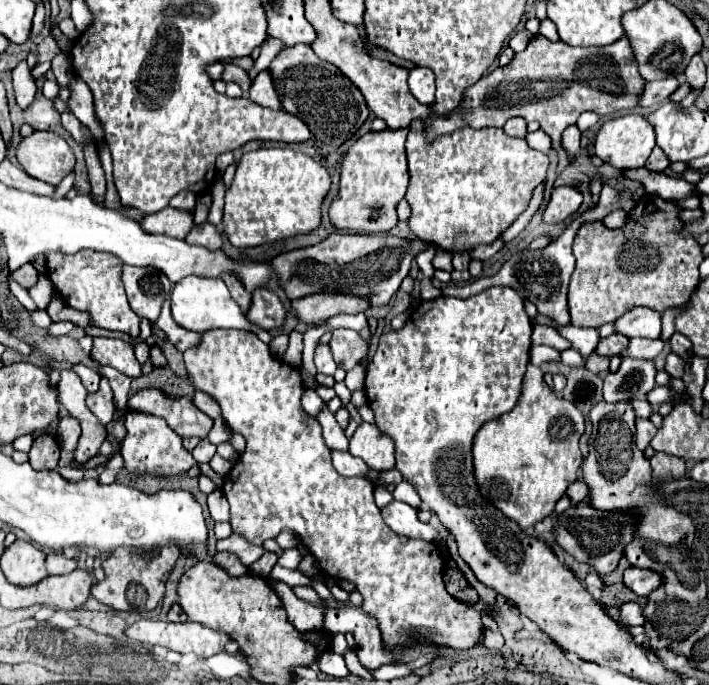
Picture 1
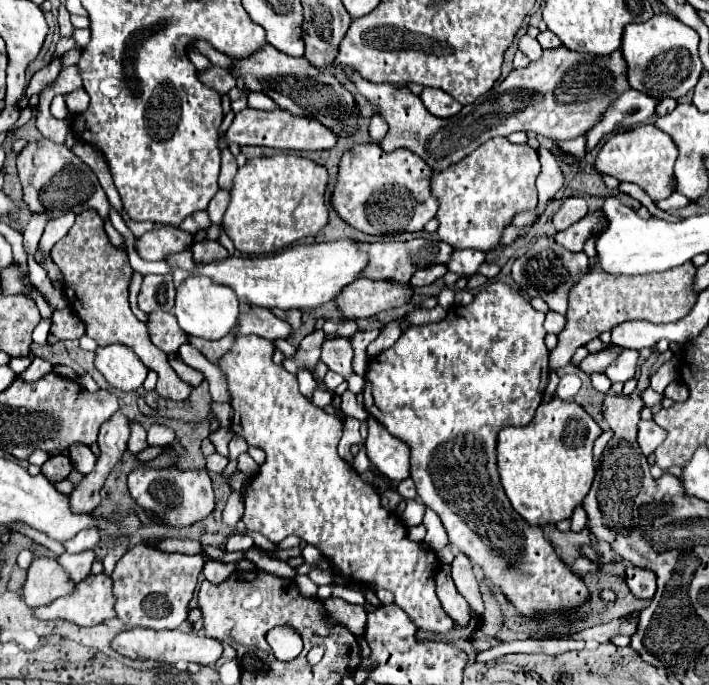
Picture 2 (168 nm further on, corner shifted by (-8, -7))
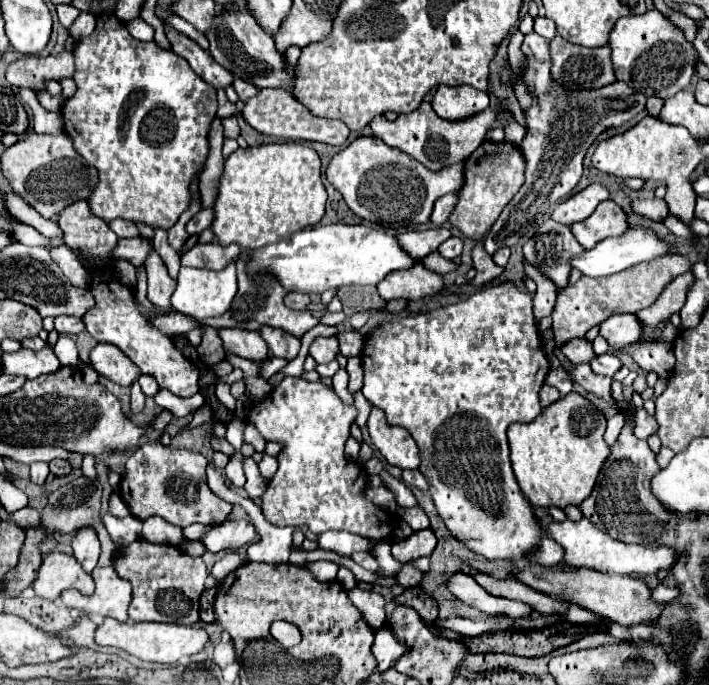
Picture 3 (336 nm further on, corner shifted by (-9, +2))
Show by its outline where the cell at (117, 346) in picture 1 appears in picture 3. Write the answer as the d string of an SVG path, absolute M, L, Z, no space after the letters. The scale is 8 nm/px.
M96 344L90 352L90 364L98 374L120 386L132 386L142 374L138 372L138 366L132 360L126 360L126 354L118 352L112 344Z

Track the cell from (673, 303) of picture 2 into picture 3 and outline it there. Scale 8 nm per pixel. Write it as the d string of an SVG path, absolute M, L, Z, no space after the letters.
M672 254L672 256L656 258L652 262L636 264L636 268L628 268L624 272L618 272L614 276L606 276L606 278L582 276L576 284L562 288L558 292L556 308L552 312L552 318L554 318L554 324L552 324L554 352L560 352L562 344L566 344L574 338L584 338L584 334L592 326L602 324L612 314L620 314L620 312L632 312L634 314L638 310L648 308L650 304L654 304L654 300L658 300L658 296L662 294L666 284L670 284L670 280L674 280L676 276L680 276L688 270L690 270L690 258L682 256L682 254Z

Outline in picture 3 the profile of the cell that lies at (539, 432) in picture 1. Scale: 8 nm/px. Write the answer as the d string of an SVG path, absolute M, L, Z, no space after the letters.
M576 392L542 408L530 424L510 424L510 460L524 498L532 506L556 506L562 510L570 504L582 504L590 496L598 472L610 454L610 446L602 438L604 430L604 414Z

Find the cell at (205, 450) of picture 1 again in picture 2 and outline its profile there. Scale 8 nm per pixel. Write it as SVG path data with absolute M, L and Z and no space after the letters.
M213 453L207 457L207 471L213 471L213 473L223 473L223 469L227 467L227 459L221 457L219 453Z

